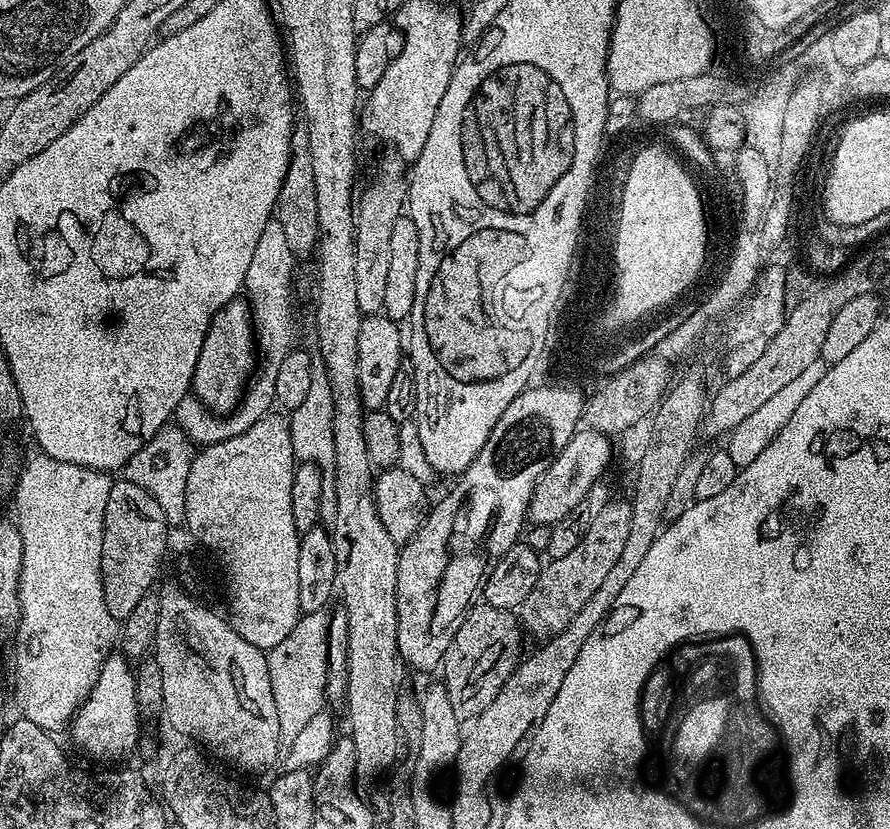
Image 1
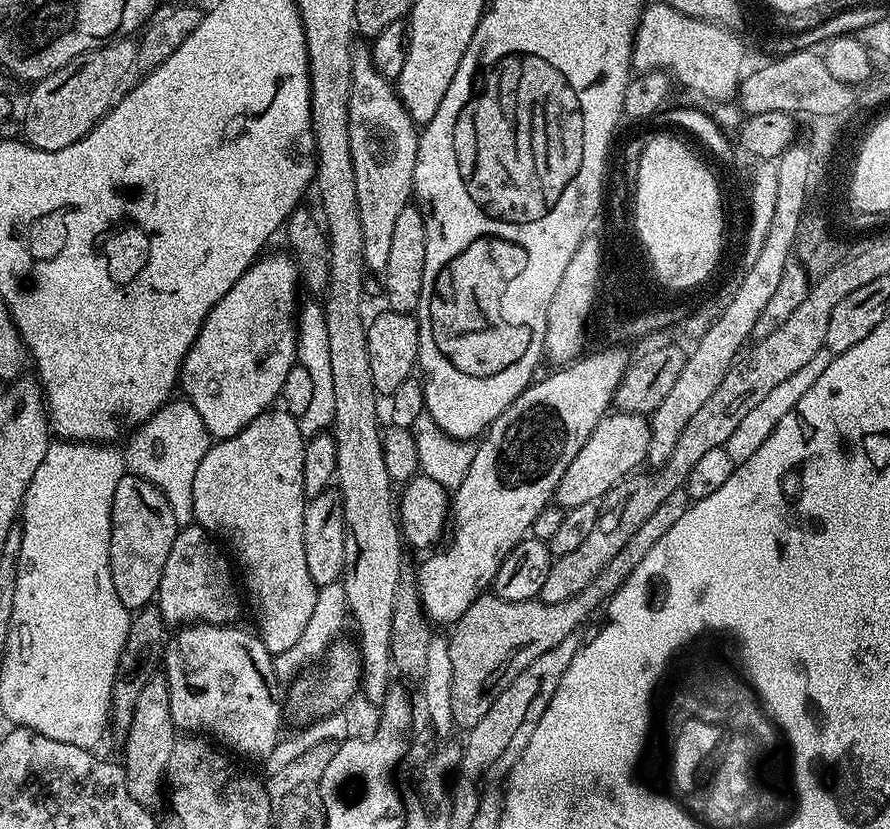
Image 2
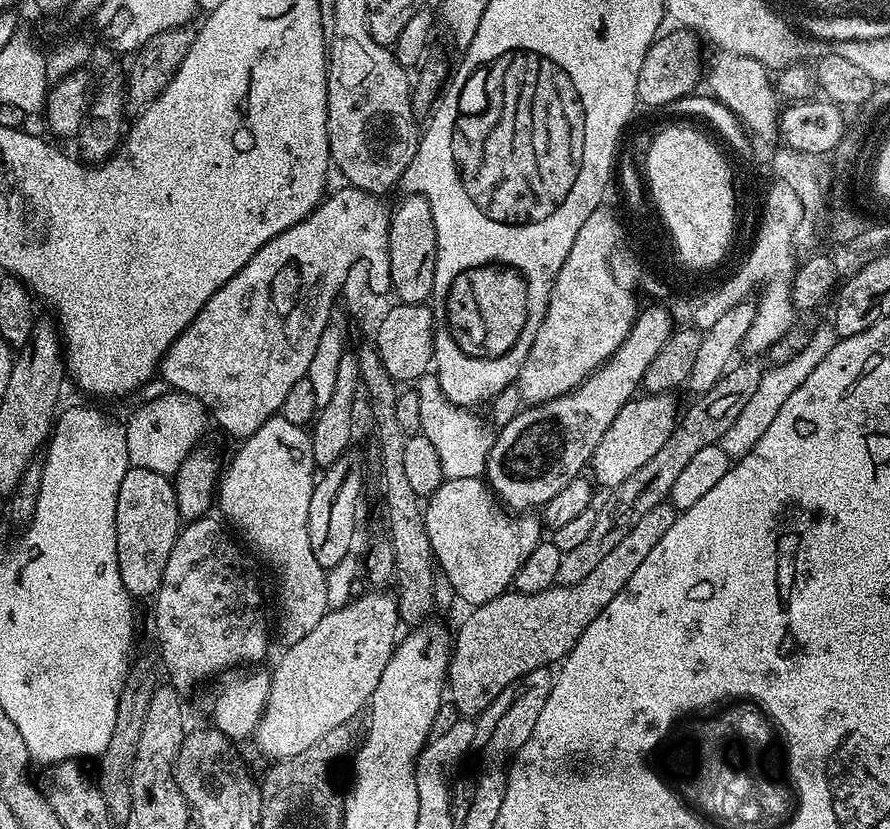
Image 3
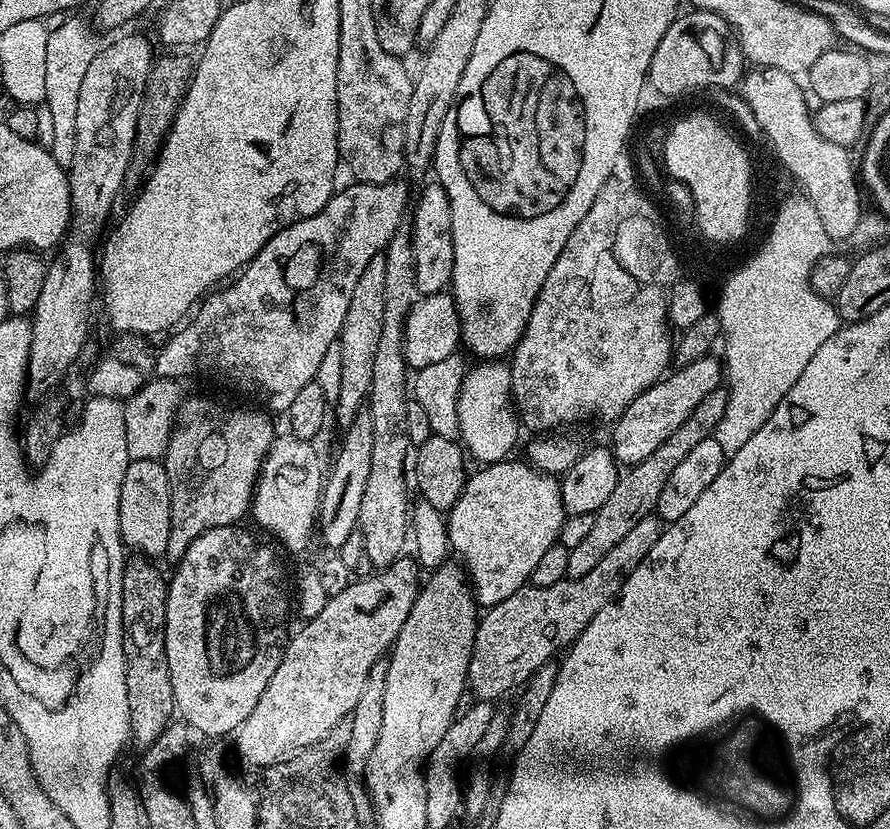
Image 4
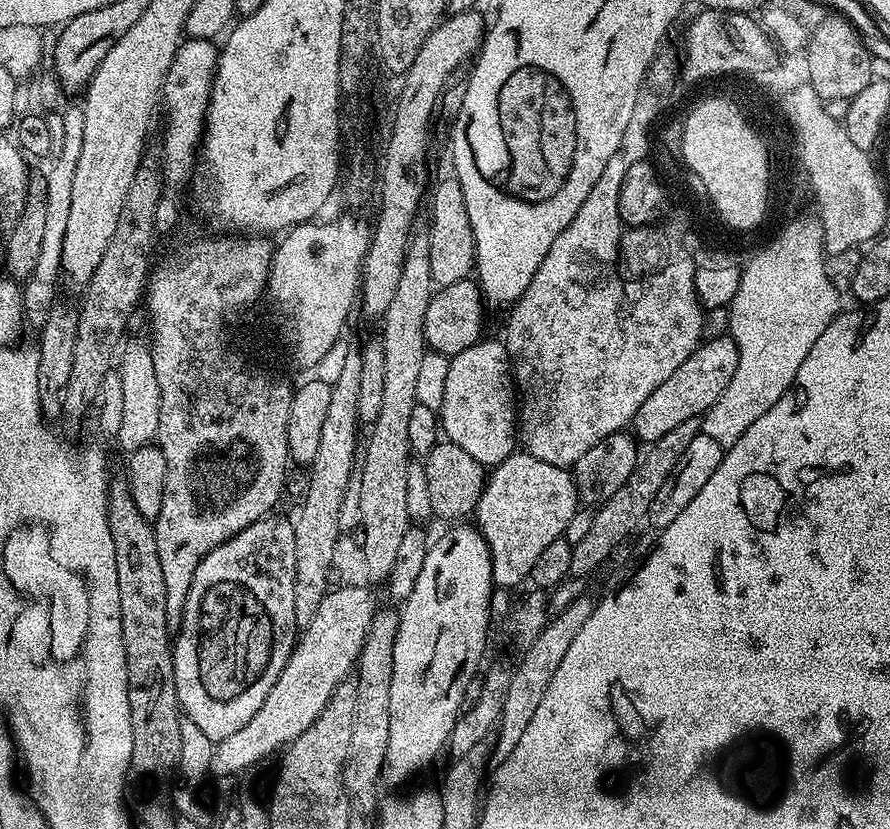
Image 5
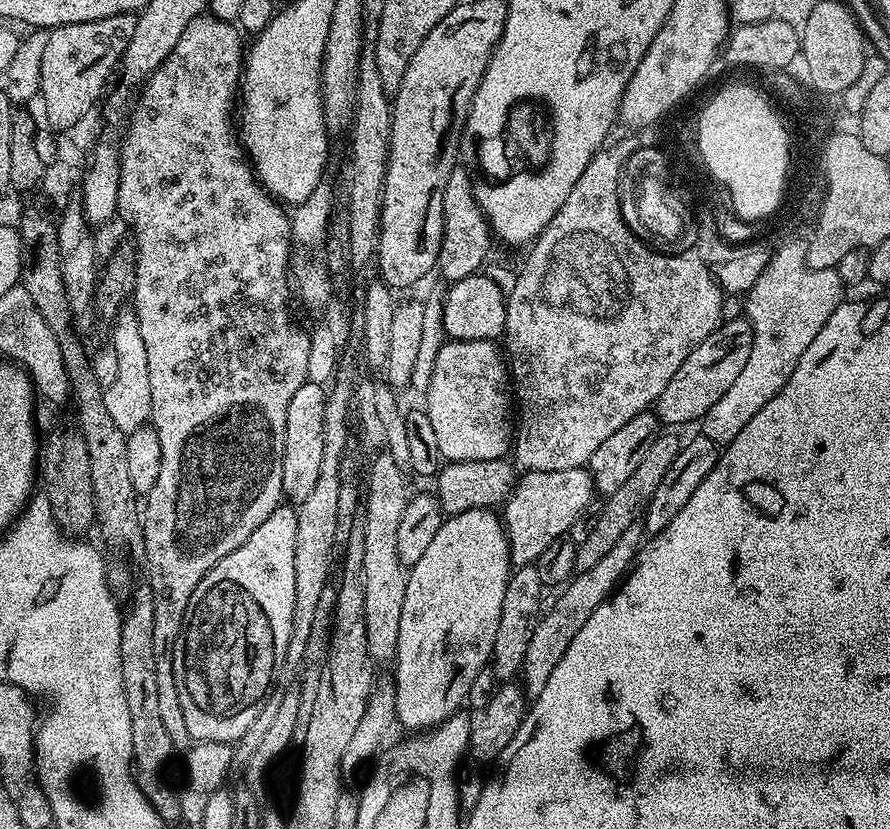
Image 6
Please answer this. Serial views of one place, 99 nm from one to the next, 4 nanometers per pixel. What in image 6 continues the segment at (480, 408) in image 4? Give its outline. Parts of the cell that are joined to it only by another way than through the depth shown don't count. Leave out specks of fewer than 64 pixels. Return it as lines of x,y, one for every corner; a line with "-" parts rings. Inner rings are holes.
449,339
434,358
426,411
445,461
479,462
507,457
514,444
514,392
499,343

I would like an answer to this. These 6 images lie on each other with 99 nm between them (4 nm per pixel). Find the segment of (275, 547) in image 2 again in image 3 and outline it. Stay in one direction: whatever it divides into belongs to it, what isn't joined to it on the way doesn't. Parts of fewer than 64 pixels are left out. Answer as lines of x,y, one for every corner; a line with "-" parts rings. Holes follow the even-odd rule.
277,414
258,426
258,430
254,430
254,434
241,444
244,445
233,454
232,461
226,464
218,480
219,515
233,529
236,527
276,571
276,592
280,595
280,640
281,645
287,646
306,638
306,634
310,634
310,630
314,630
314,626
318,626
330,611
327,602
328,573
314,562
314,553
310,551
310,494
314,494
318,479
312,437
307,427
286,422
284,416

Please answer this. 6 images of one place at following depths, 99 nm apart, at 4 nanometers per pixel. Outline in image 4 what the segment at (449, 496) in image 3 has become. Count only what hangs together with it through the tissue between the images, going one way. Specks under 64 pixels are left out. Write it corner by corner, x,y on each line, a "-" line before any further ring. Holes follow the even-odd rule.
509,458
500,460
497,464
486,464
477,467
477,472
474,471
467,477
464,484
464,489
461,490
460,496
454,502
451,509
446,513
448,542
453,553
456,552
461,556
462,567
466,573
467,579
472,585
472,594
476,598
477,605
481,609
487,610
498,606
498,602
506,602
506,598
510,598
510,594
514,594
518,589
525,587
531,581
534,565
542,558
542,554
546,554
546,550
550,550
550,546
554,546
560,538
560,531
565,522
564,507
562,506
562,494
560,493
560,482
555,475
540,472
533,468
531,464
523,459

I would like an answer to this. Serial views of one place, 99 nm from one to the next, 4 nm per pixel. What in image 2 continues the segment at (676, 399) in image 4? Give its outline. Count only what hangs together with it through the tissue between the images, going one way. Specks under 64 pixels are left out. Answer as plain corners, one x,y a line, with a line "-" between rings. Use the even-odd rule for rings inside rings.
616,410
602,417
598,426
594,426
594,434
586,438
586,446
582,446
574,462
566,466
566,474
562,474
554,493
555,503
567,510
607,496
613,486
635,473
641,467
639,464
647,461
651,437
649,421
643,416

